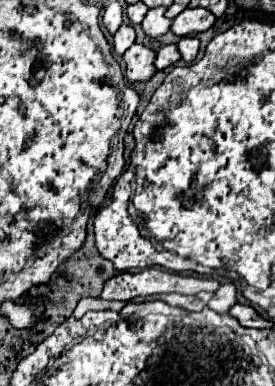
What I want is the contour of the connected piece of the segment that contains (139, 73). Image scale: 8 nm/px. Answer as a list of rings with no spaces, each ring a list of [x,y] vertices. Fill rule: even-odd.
[[[134,43],[126,53],[124,53],[124,61],[126,61],[126,79],[128,81],[148,81],[156,69],[154,69],[154,59],[156,53],[144,45]]]

